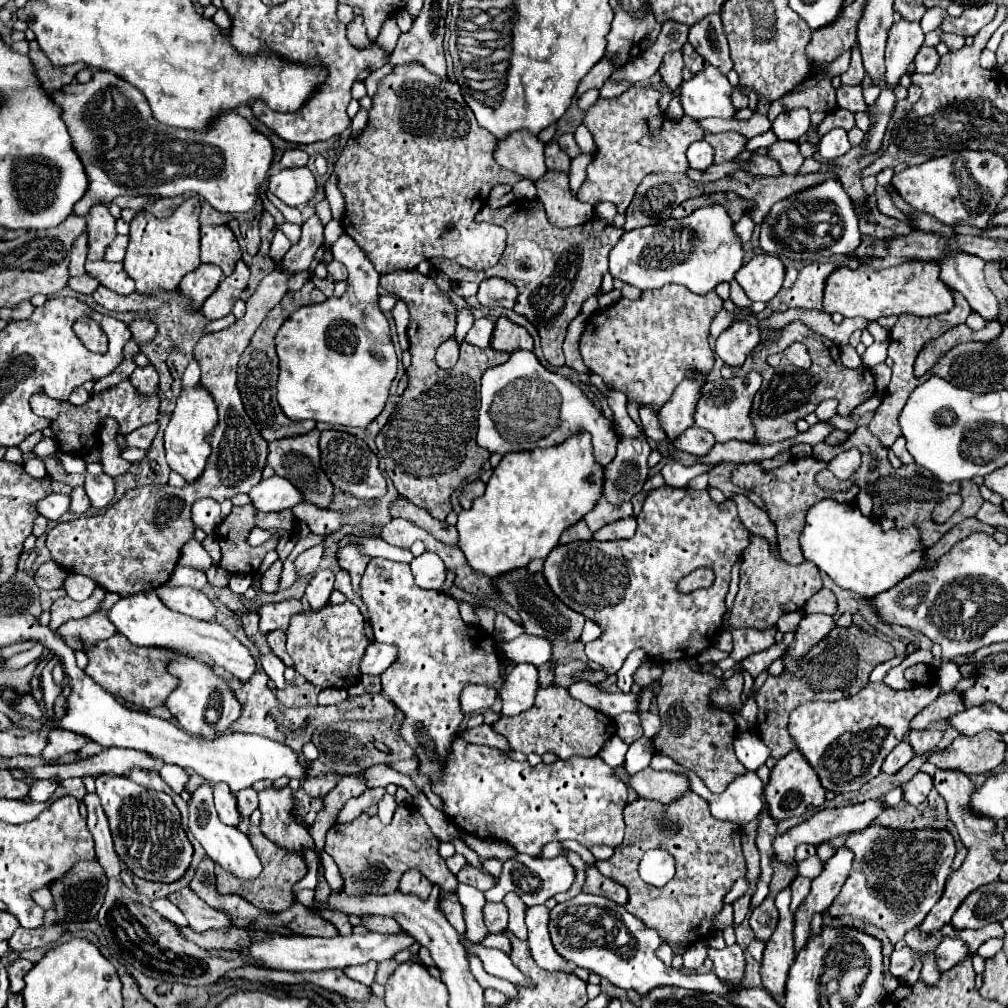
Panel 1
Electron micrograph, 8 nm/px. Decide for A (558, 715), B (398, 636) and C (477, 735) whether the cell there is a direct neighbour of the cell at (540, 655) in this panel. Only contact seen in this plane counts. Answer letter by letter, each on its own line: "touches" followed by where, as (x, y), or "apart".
A: apart
B: touches (497, 651)
C: apart

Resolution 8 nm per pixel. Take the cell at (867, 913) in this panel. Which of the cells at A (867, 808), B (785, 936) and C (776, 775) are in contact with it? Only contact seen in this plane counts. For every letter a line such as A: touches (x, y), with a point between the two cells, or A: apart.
A: touches (859, 830)
B: apart
C: apart

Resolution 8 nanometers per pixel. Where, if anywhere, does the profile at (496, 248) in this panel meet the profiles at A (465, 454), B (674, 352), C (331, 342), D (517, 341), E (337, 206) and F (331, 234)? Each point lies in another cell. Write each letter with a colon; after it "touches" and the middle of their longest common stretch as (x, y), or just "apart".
A: touches (398, 270)
B: apart
C: touches (364, 251)
D: apart
E: touches (341, 194)
F: touches (342, 226)

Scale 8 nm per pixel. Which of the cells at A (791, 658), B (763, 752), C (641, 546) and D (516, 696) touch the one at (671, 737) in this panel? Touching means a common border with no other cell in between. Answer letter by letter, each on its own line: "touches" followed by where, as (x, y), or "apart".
A: apart
B: touches (735, 754)
C: touches (674, 660)
D: apart

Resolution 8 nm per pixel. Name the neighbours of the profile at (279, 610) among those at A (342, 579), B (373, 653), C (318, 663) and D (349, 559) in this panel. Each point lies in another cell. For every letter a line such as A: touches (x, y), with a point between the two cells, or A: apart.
A: apart
B: apart
C: touches (292, 616)
D: apart

